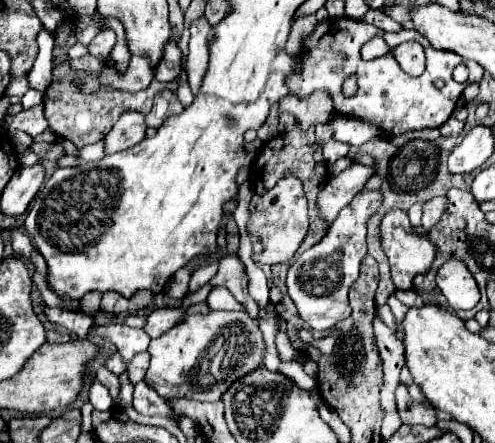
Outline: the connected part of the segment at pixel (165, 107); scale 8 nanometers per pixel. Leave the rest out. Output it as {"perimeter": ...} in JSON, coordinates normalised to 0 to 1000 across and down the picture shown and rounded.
{"perimeter":[[[331,201],[323,205],[315,219],[311,219],[311,242],[307,251],[293,262],[293,275],[299,287],[323,287],[323,278],[331,278],[331,269],[339,260],[352,260],[352,255],[364,255],[372,242],[368,233],[360,228],[356,210],[343,205],[343,201]]]}

